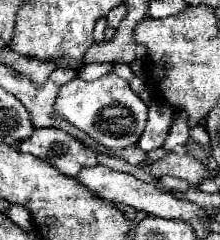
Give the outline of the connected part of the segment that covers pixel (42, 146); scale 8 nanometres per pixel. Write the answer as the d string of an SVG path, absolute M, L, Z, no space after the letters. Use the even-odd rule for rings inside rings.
M37 128L33 136L19 144L19 150L37 156L65 176L77 176L85 166L97 166L97 152L85 148L77 138L55 128Z

